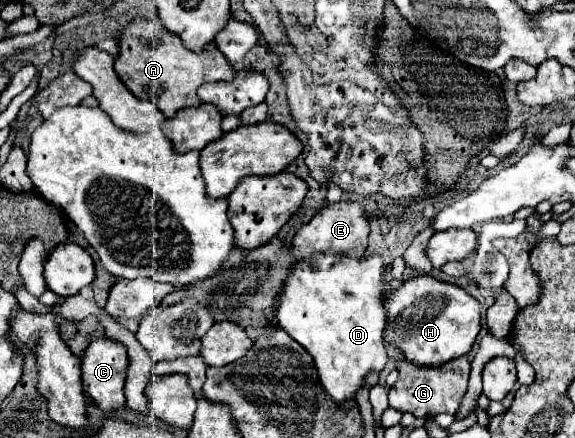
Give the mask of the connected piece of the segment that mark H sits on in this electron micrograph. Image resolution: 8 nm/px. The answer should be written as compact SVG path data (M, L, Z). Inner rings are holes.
M430 275L412 277L398 289L384 291L382 301L388 317L384 339L418 367L442 367L450 359L466 355L480 331L480 303L462 287Z

